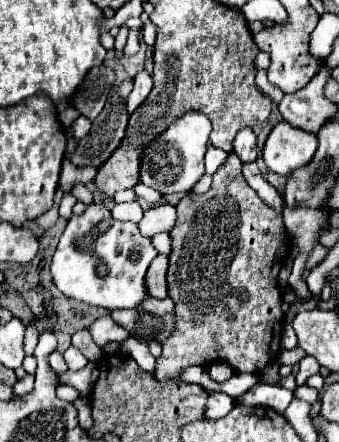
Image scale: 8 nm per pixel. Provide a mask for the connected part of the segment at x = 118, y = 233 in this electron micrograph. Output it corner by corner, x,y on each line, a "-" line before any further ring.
99,201
91,203
85,213
69,219
53,253
51,277
59,291
71,299
105,307
107,311
131,309
131,305
139,305
147,297
143,277
155,257
157,251
151,239
143,237
135,223
115,219
109,205

